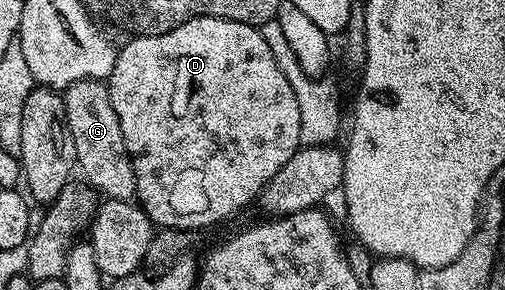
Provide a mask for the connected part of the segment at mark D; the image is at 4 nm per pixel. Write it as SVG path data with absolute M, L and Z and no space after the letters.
M193 18L160 36L134 36L129 40L131 42L115 56L114 67L111 70L109 67L108 85L112 108L116 108L116 116L120 116L120 132L124 132L124 144L130 153L138 185L136 198L143 212L155 227L167 226L170 230L202 230L232 217L237 210L244 209L253 198L255 201L261 195L268 180L272 180L272 176L276 176L276 172L280 172L280 168L284 168L284 164L288 164L302 146L300 104L296 104L296 92L292 92L288 76L280 72L280 64L276 64L276 56L272 56L272 48L268 48L261 29L223 18Z

